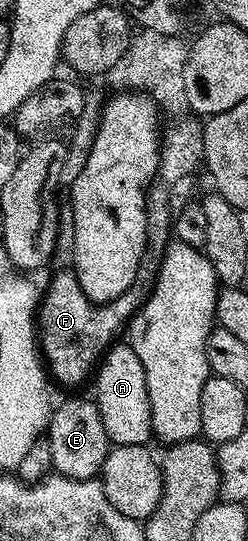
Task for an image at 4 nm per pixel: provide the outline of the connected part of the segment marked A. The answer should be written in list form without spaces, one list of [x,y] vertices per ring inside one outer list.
[[[113,343],[104,353],[94,372],[95,380],[94,399],[100,411],[102,426],[106,426],[109,441],[113,445],[147,445],[153,439],[152,419],[150,418],[152,407],[146,390],[146,374],[142,370],[142,362],[138,362],[138,354],[134,354],[131,344]]]

